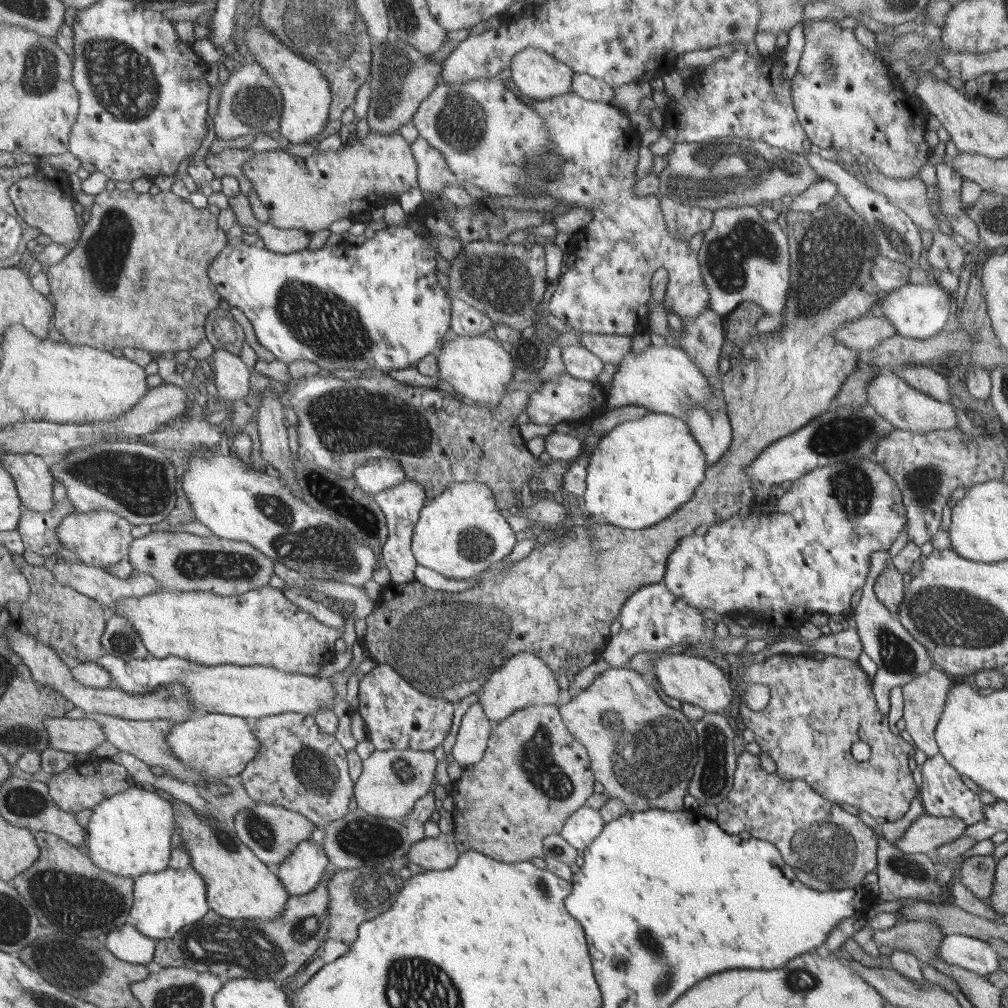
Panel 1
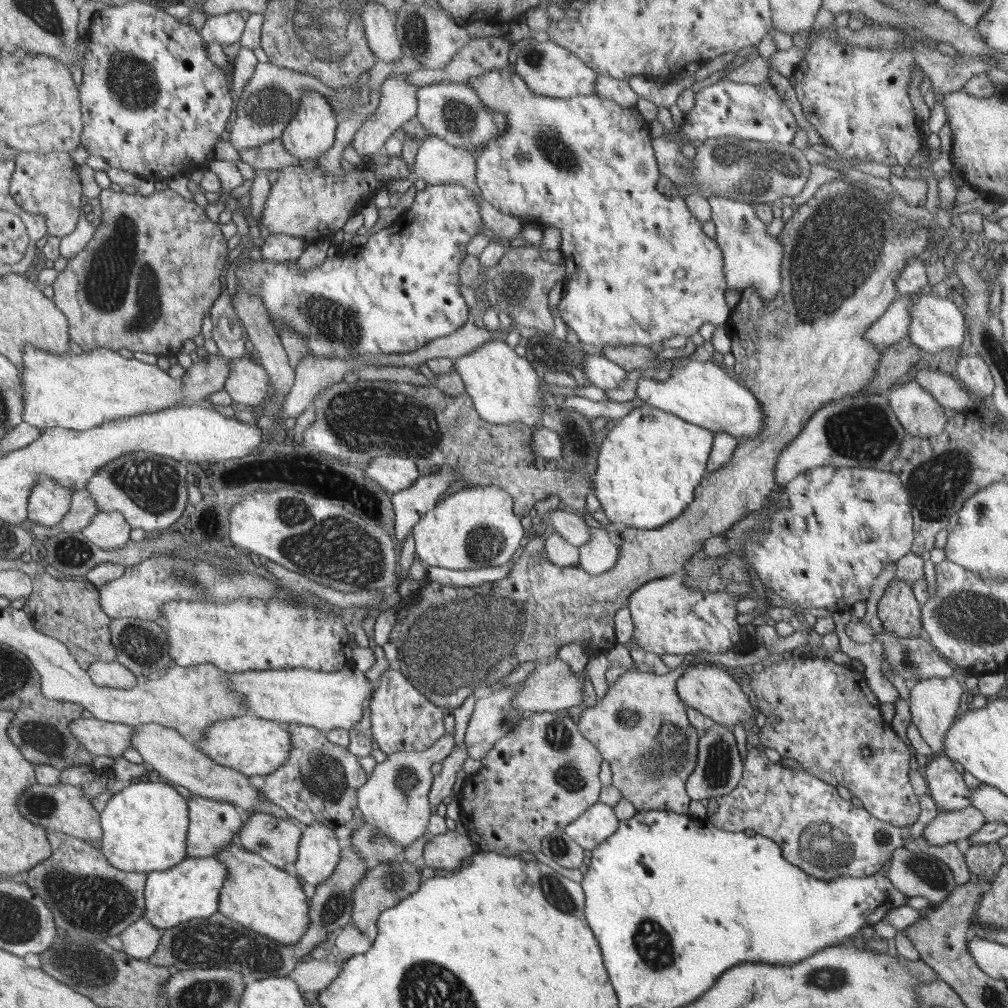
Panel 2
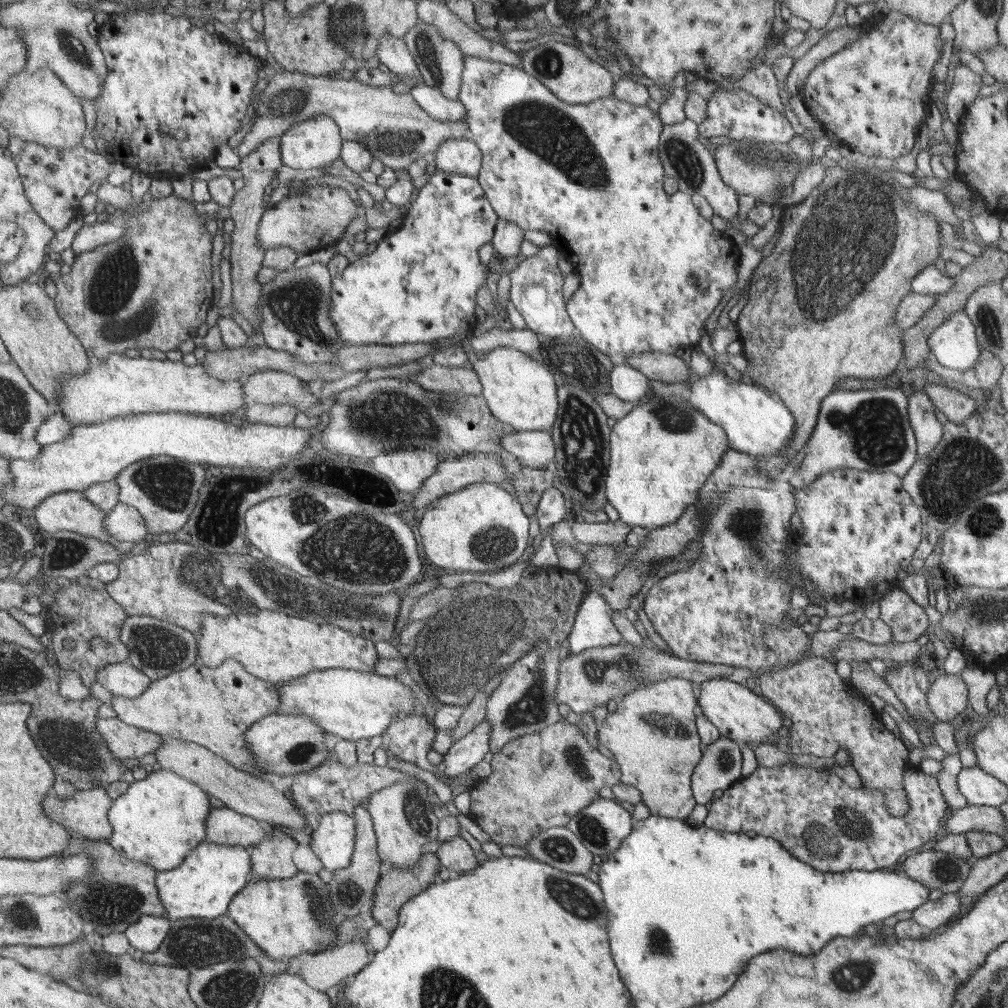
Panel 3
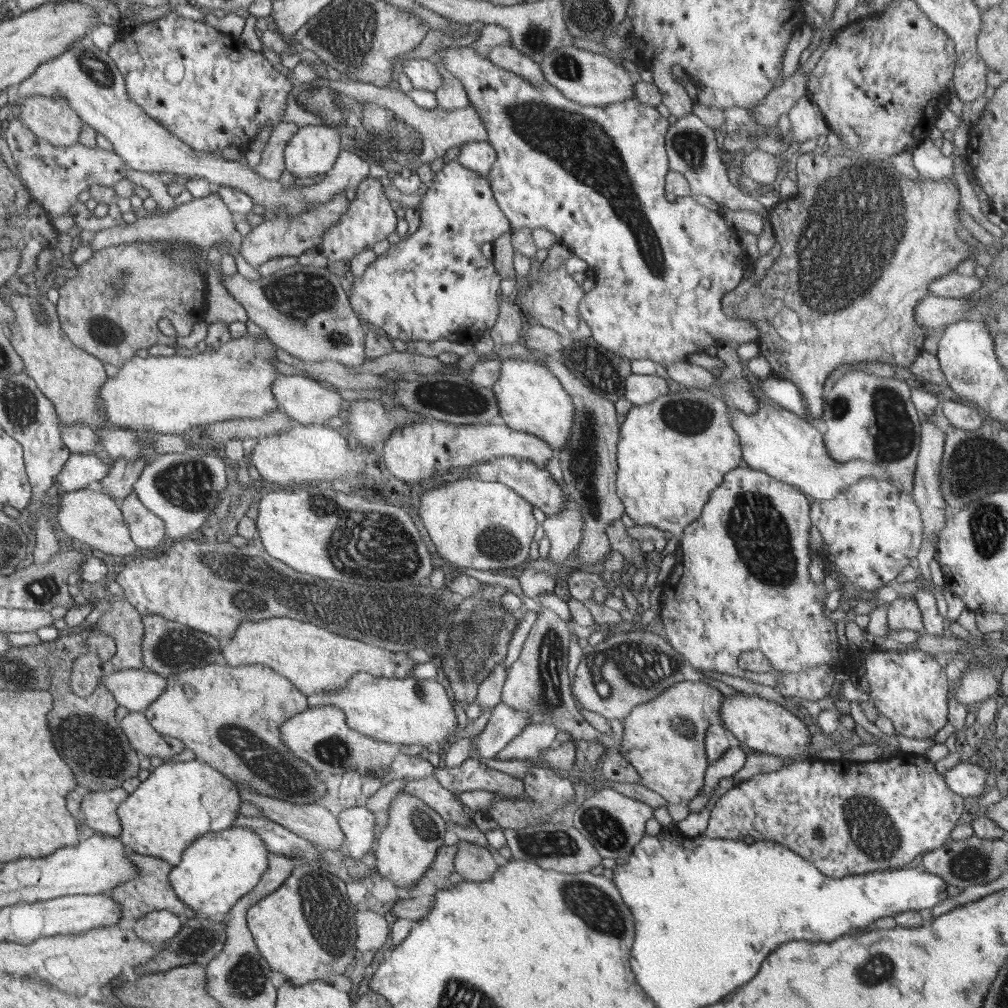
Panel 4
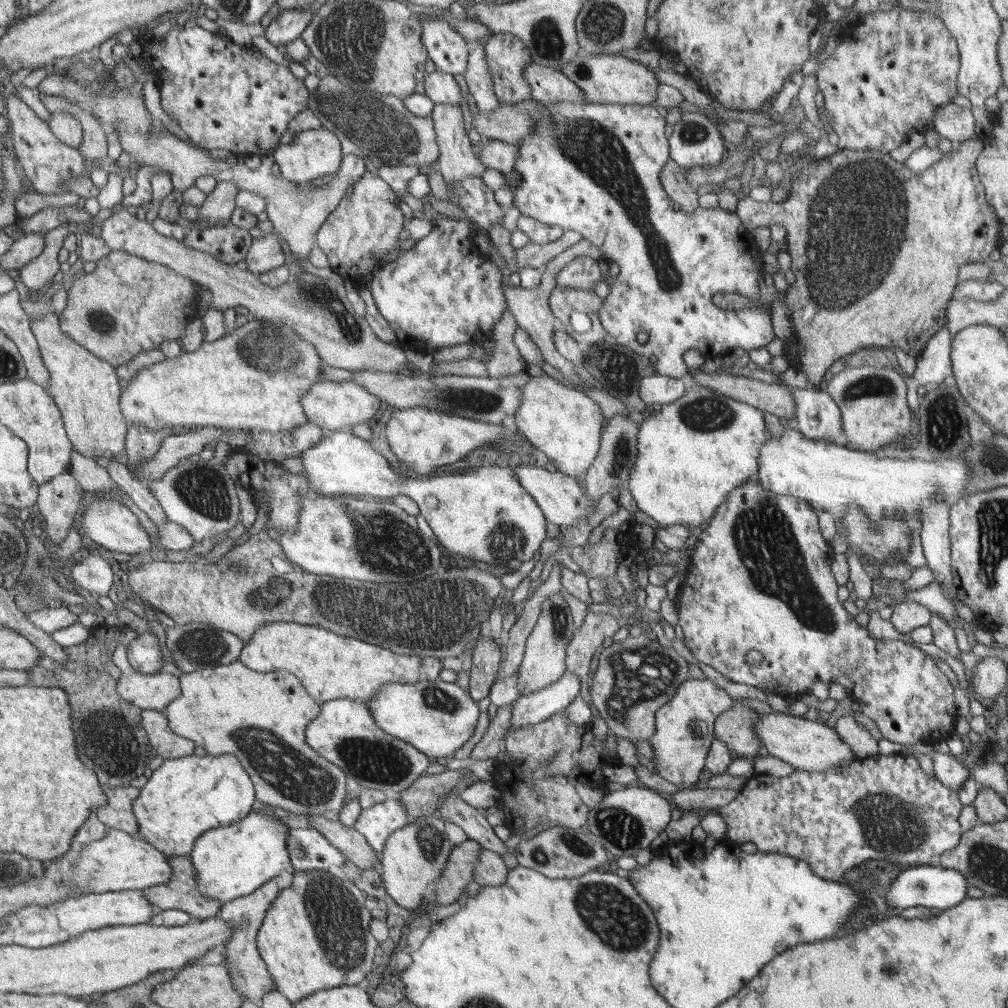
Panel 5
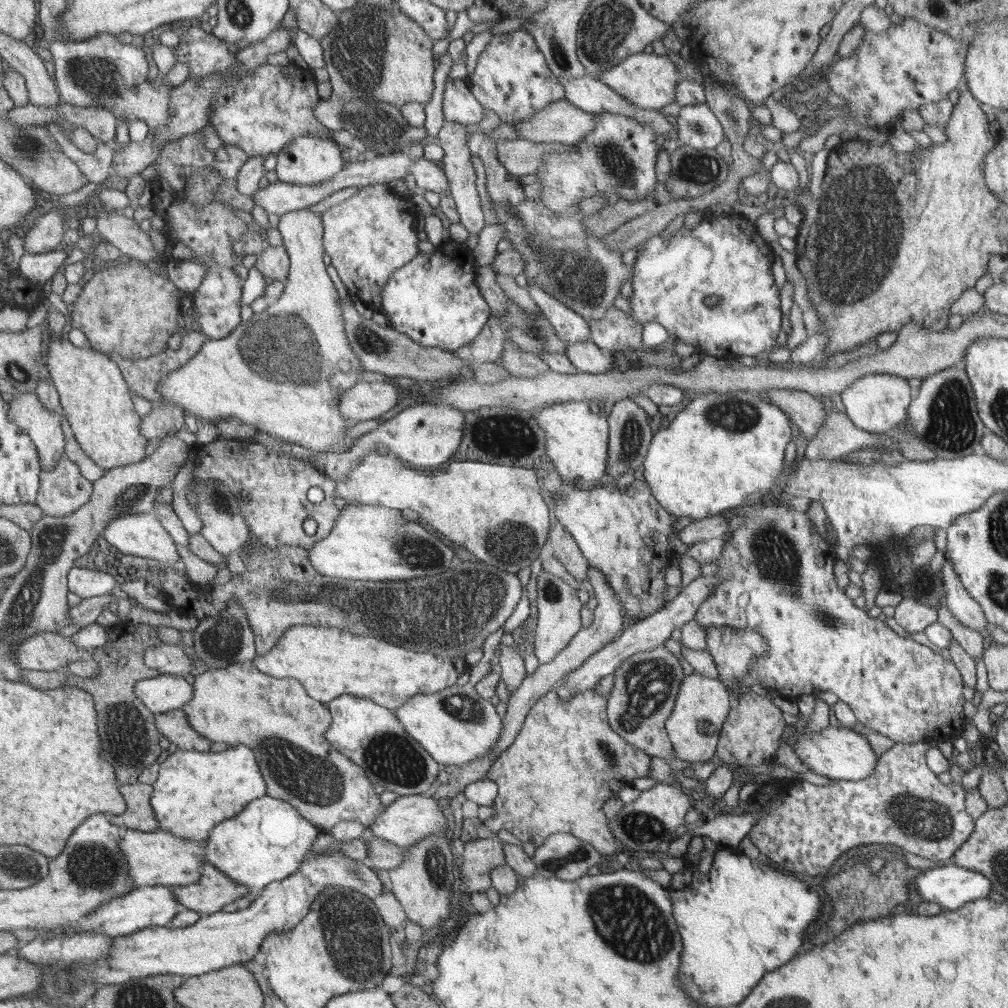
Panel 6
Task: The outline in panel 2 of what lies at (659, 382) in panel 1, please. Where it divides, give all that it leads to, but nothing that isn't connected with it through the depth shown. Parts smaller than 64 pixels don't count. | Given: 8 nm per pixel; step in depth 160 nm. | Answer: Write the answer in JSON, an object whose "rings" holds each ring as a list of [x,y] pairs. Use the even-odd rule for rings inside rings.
{"rings":[[[668,359],[667,365],[663,370],[664,376],[660,379],[641,376],[637,384],[636,398],[646,401],[648,405],[674,413],[682,417],[682,420],[702,425],[714,433],[725,432],[737,439],[742,436],[756,436],[763,430],[765,414],[761,402],[750,389],[746,389],[733,377],[732,372],[722,369],[712,360],[690,360],[684,367],[676,368]]]}

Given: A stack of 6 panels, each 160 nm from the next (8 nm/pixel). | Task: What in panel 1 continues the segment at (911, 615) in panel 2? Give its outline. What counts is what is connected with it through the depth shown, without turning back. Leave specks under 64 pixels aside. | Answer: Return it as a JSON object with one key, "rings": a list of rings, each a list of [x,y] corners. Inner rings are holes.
{"rings":[[[888,562],[885,569],[877,576],[874,585],[876,599],[882,602],[896,618],[899,614],[897,608],[904,599],[905,587],[902,575],[892,562]]]}

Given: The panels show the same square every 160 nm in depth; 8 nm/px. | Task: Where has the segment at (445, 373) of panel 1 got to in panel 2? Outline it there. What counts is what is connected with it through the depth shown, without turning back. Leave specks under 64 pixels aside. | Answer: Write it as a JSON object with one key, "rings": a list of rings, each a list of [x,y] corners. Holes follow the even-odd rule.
{"rings":[[[503,340],[490,341],[453,363],[466,386],[465,394],[472,396],[488,425],[508,425],[511,422],[522,422],[531,428],[535,424],[542,425],[544,394],[540,392],[540,378],[532,364],[518,356]]]}

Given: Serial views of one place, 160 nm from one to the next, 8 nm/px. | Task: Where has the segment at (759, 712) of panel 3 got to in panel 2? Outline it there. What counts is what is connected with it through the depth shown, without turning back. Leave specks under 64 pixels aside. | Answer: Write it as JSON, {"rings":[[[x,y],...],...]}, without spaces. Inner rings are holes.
{"rings":[[[695,662],[695,665],[688,665],[684,674],[679,678],[679,693],[682,700],[690,705],[690,708],[699,710],[704,716],[712,719],[715,723],[722,724],[728,727],[731,731],[736,724],[743,725],[744,722],[754,717],[756,708],[752,708],[752,704],[748,702],[746,694],[740,690],[740,686],[734,682],[732,676],[728,676],[724,669],[720,670],[720,665],[710,664],[706,662]]]}

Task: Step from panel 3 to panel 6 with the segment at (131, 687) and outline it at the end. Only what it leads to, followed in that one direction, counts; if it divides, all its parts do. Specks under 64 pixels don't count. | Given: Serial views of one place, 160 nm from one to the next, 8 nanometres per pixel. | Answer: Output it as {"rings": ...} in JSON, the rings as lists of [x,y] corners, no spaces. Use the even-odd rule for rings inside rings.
{"rings":[[[161,673],[156,678],[139,680],[136,696],[154,713],[182,709],[193,700],[195,690],[182,675]]]}

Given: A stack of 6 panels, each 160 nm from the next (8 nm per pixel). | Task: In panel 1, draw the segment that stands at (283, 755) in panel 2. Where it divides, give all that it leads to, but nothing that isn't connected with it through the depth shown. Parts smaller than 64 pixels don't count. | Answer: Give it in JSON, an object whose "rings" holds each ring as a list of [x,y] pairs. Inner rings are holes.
{"rings":[[[198,713],[185,722],[174,723],[173,728],[169,729],[167,734],[167,745],[169,750],[172,751],[180,761],[188,765],[191,769],[196,769],[198,772],[210,777],[221,776],[236,776],[240,774],[251,760],[259,754],[261,750],[261,742],[253,732],[252,722],[239,716],[228,716],[226,714],[216,713]]]}

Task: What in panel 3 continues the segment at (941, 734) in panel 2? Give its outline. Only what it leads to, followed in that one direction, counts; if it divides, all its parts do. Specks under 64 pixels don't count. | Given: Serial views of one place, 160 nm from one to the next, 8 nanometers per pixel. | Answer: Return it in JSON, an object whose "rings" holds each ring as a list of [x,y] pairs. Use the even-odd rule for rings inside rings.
{"rings":[[[940,674],[931,684],[927,703],[936,715],[937,722],[952,722],[966,710],[970,692],[960,674]]]}

